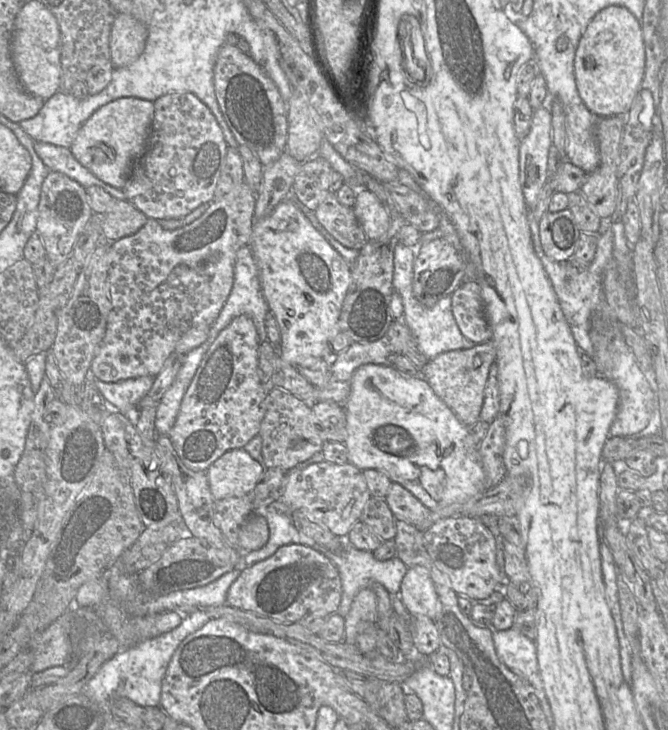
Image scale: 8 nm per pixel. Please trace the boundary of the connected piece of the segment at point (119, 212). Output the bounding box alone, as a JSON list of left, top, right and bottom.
[102,200,147,241]

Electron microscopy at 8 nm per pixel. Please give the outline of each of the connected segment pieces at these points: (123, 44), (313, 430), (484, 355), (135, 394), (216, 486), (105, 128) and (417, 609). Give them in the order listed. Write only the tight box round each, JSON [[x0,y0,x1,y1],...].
[[110,13,148,68],[259,387,325,471],[419,340,496,427],[94,376,153,414],[206,448,264,500],[70,97,154,189],[398,566,439,620]]

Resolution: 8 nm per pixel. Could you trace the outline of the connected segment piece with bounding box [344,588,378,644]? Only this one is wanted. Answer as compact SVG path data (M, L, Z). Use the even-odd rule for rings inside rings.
M364 588L357 593L345 617L345 643L355 644L360 623L377 624L377 606L377 596L371 588Z

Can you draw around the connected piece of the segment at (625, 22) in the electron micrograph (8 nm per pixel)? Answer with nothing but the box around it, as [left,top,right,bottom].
[574,6,644,117]

